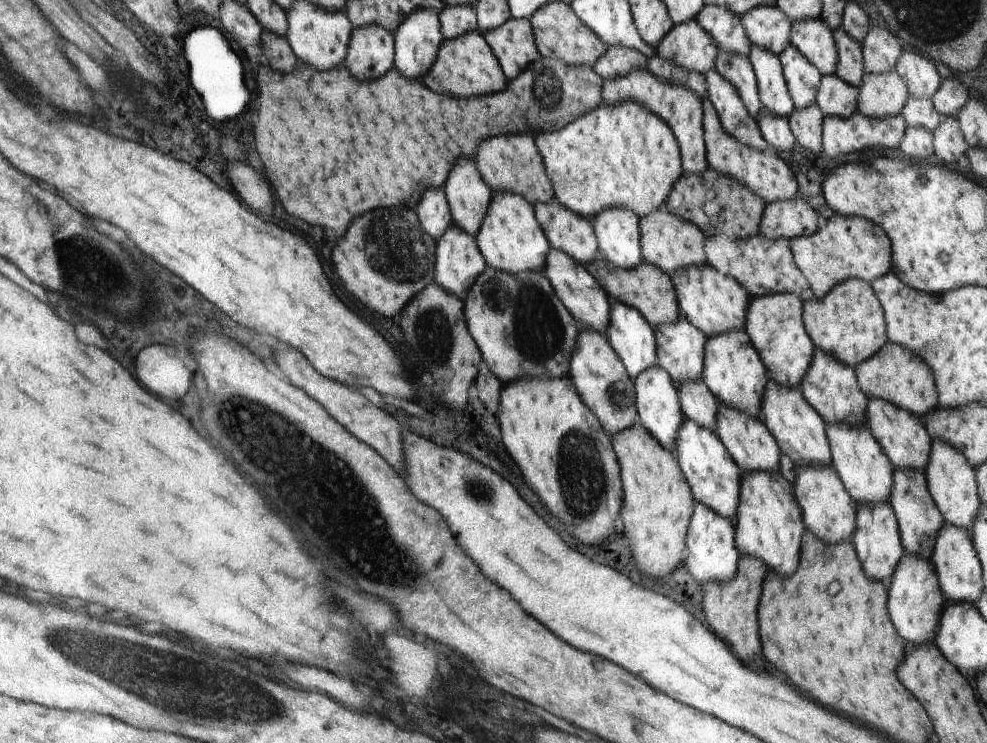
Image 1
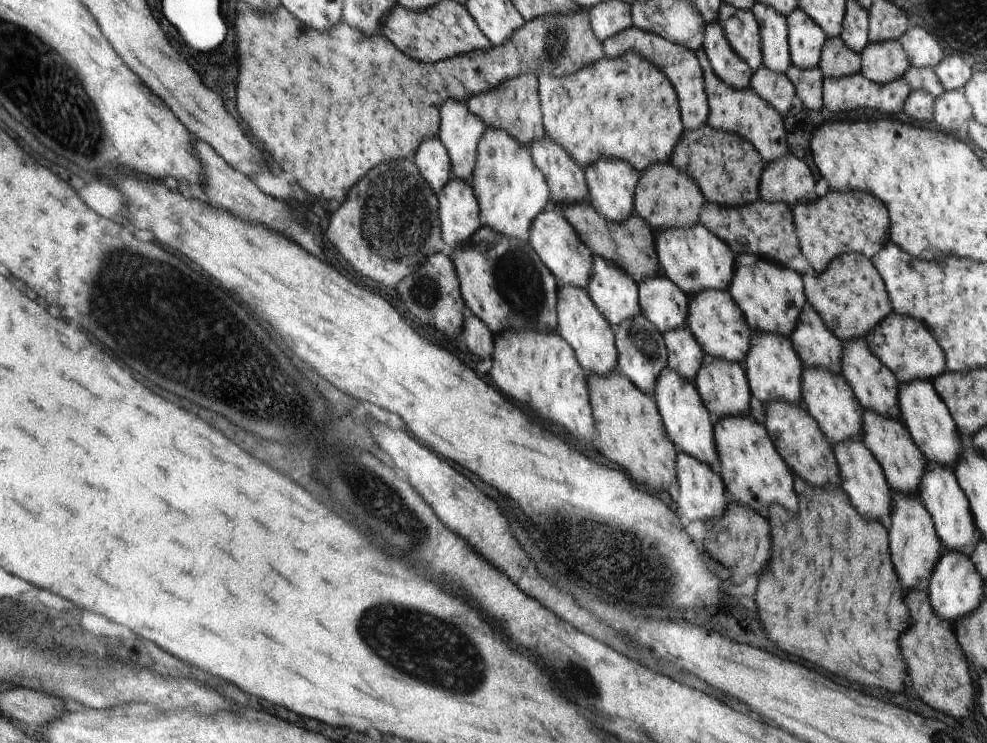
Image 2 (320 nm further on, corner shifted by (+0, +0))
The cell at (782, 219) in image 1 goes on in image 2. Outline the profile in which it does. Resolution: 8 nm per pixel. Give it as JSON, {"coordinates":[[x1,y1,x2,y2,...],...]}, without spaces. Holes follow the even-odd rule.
{"coordinates":[[790,152,768,163,761,174,760,198,766,202,790,203,790,206,816,201,810,166]]}

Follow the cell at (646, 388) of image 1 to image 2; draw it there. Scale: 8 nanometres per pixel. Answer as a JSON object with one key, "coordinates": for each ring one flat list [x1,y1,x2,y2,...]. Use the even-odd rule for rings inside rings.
{"coordinates":[[641,314,626,319,615,329,617,330,617,349,620,351,618,370,640,390,654,398,653,392,656,389,657,378,660,377,661,370,666,368,669,362,669,358,666,358,667,346,664,346,662,334,653,322]]}

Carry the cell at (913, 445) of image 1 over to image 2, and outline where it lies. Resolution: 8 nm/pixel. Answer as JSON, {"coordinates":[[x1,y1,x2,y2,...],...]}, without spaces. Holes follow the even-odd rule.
{"coordinates":[[860,337,844,342,844,357,841,358,841,372,846,382,853,387,858,402,864,409,874,409,883,415,900,418,900,382,896,375,870,350,866,339]]}

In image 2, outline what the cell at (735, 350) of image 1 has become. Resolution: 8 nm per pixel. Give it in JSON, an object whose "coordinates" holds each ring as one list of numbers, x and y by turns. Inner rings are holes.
{"coordinates":[[708,289,690,295,686,325,705,354,714,355,719,359,744,362,750,346,752,330,743,310,728,290]]}

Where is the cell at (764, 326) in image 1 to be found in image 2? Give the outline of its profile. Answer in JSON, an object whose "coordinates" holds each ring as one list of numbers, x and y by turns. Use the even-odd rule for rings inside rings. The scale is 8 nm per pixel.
{"coordinates":[[750,253,736,255,736,272,728,291,743,310,752,331,785,337,796,328,801,310,808,304,802,274]]}

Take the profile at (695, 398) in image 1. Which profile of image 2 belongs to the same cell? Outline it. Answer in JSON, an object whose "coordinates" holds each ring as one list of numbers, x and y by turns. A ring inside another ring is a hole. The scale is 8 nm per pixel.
{"coordinates":[[687,325,665,332,666,346,669,347,668,366,689,381,694,380,705,352,696,342]]}

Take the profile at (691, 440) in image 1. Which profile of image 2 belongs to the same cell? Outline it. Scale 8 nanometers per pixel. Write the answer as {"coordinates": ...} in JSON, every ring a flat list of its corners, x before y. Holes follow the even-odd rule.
{"coordinates":[[666,367,661,370,657,378,656,389,653,396,656,399,658,410,664,419,665,430,677,443,679,451,694,455,702,462,708,463,713,469,717,469,717,447,714,433,716,432,715,418,703,402,700,392,693,381,685,379,674,369]]}

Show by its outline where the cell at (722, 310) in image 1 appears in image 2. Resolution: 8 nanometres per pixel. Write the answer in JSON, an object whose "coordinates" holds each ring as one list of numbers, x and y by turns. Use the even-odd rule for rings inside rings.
{"coordinates":[[702,222,660,229,657,234,657,255,663,276,672,279,687,296,708,289,728,290,736,272,734,250]]}

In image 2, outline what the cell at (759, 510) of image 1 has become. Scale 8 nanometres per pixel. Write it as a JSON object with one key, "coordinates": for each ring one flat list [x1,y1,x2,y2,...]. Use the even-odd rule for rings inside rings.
{"coordinates":[[726,415,716,418,716,439,717,447,717,471,730,491,731,501,750,507,760,514,766,514,766,508,772,502,778,502,791,513,798,512,798,500,792,474,785,460,780,458,780,452,776,449,767,428,759,422,754,422,752,417,746,415]]}

